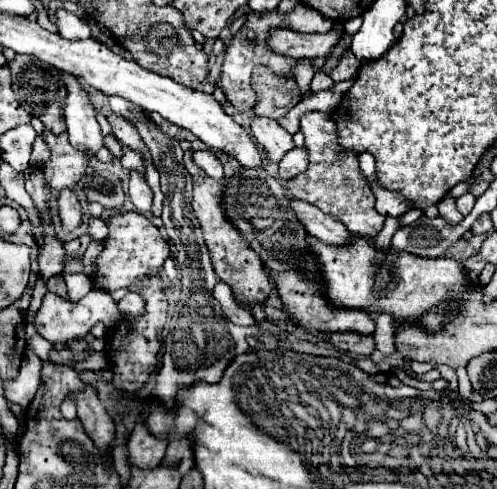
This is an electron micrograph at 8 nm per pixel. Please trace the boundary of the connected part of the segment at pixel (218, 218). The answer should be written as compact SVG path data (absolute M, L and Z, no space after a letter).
M188 151L184 155L184 165L186 165L188 173L192 175L192 183L194 183L192 209L194 209L194 215L198 219L200 227L202 227L204 241L206 241L206 247L210 251L212 265L214 265L218 279L230 285L230 289L240 305L264 303L272 295L272 289L274 289L272 281L268 279L268 271L264 269L264 265L260 265L260 257L246 243L240 243L240 235L236 235L236 229L224 219L224 209L220 207L218 181L208 177L190 157L192 157L192 151Z

